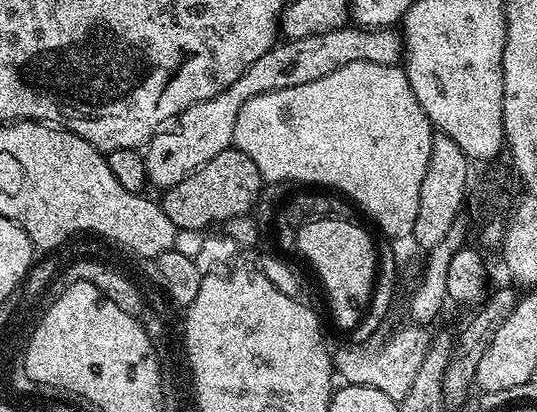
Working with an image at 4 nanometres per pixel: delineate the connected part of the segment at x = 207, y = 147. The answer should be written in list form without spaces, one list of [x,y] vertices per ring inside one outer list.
[[[345,26],[338,30],[330,30],[326,34],[310,34],[310,38],[284,40],[277,43],[276,47],[266,50],[266,54],[262,54],[262,58],[258,58],[258,62],[253,62],[237,80],[230,82],[230,86],[226,86],[226,90],[214,94],[214,98],[206,98],[202,102],[182,110],[177,114],[171,126],[157,132],[148,141],[143,149],[148,184],[151,187],[160,188],[159,190],[173,188],[178,182],[182,182],[182,178],[186,178],[191,172],[198,170],[206,162],[210,162],[210,158],[215,158],[217,154],[222,154],[222,150],[233,147],[234,122],[238,122],[238,110],[242,110],[242,106],[246,106],[246,102],[258,94],[286,90],[290,86],[306,86],[306,82],[326,78],[326,74],[330,74],[350,62],[364,61],[399,65],[402,60],[402,36],[399,31],[394,31],[396,30],[391,27]]]

